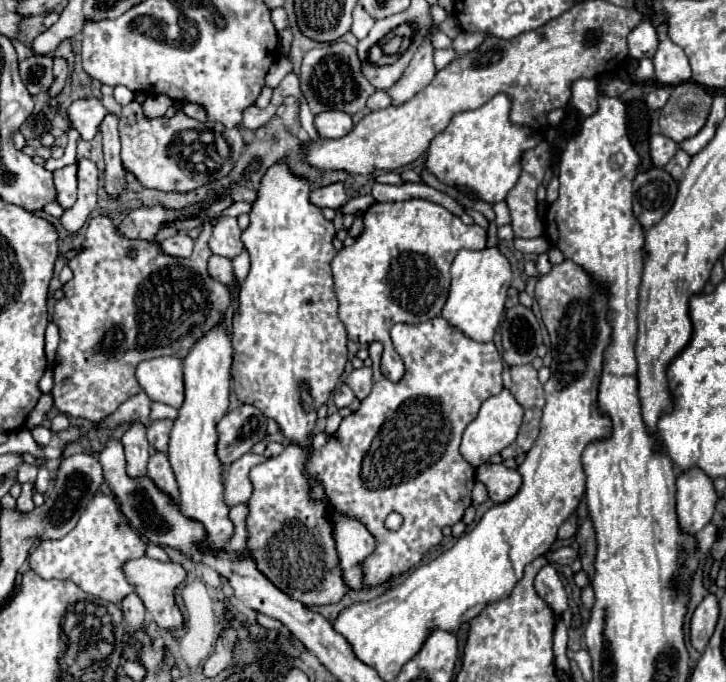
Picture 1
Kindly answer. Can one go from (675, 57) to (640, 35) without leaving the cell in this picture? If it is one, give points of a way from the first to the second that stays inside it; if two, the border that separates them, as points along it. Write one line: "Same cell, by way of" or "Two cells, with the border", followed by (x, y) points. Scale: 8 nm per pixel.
Two cells, with the border (648, 17), (658, 34), (658, 48), (656, 49), (655, 56), (653, 56), (653, 59)

